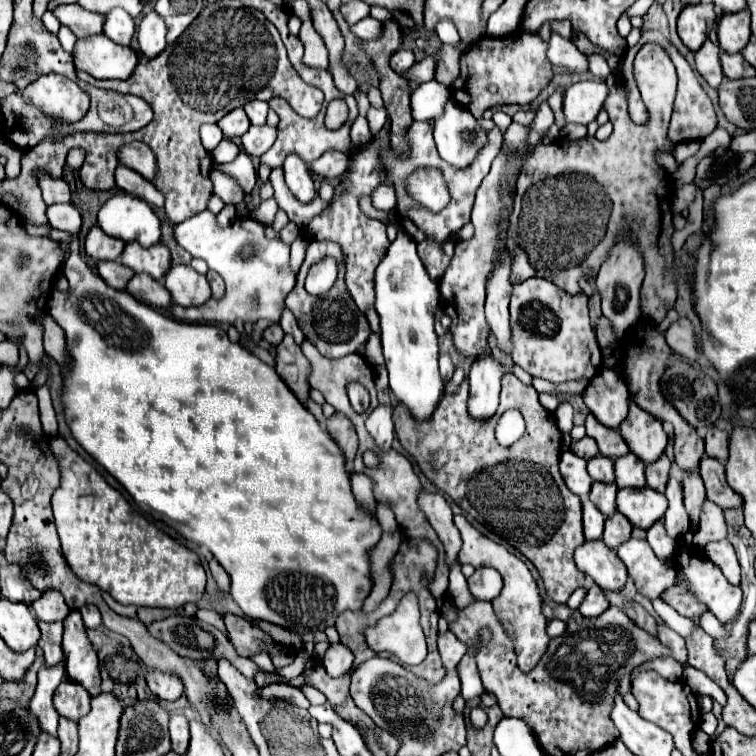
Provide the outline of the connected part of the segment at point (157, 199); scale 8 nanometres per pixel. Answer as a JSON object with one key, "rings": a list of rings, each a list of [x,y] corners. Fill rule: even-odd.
{"rings":[[[118,166],[116,168],[116,184],[118,184],[120,190],[124,190],[124,192],[128,192],[132,196],[138,196],[142,200],[146,200],[154,208],[162,208],[164,206],[162,192],[152,182],[148,182],[142,174],[134,172],[132,168]]]}

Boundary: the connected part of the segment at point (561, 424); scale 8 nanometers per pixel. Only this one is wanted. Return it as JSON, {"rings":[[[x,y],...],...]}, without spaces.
{"rings":[[[568,402],[560,404],[556,410],[554,410],[554,418],[556,418],[556,424],[562,432],[570,432],[572,430],[572,406]]]}

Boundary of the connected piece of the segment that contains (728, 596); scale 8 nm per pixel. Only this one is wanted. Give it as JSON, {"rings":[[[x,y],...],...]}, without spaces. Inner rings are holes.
{"rings":[[[692,558],[692,560],[690,560],[690,566],[684,568],[684,578],[686,578],[688,586],[692,588],[692,592],[708,606],[708,610],[710,610],[720,622],[728,624],[728,622],[736,620],[736,616],[738,616],[738,612],[740,612],[740,604],[742,604],[742,590],[736,588],[736,586],[732,586],[732,584],[724,578],[722,570],[720,570],[716,564],[712,564],[710,560]]]}

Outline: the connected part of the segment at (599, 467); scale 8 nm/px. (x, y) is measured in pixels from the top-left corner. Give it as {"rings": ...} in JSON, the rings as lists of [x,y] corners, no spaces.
{"rings":[[[598,454],[594,460],[588,460],[588,474],[596,482],[614,482],[614,462]]]}

